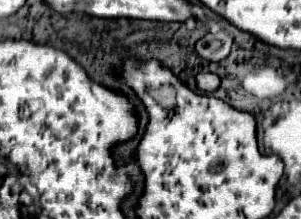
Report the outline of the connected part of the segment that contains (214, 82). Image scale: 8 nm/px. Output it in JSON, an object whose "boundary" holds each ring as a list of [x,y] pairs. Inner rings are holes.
{"boundary":[[[206,72],[206,74],[198,74],[196,76],[196,82],[198,82],[198,88],[204,90],[204,92],[214,92],[218,86],[220,86],[220,76],[212,74],[212,72]]]}

